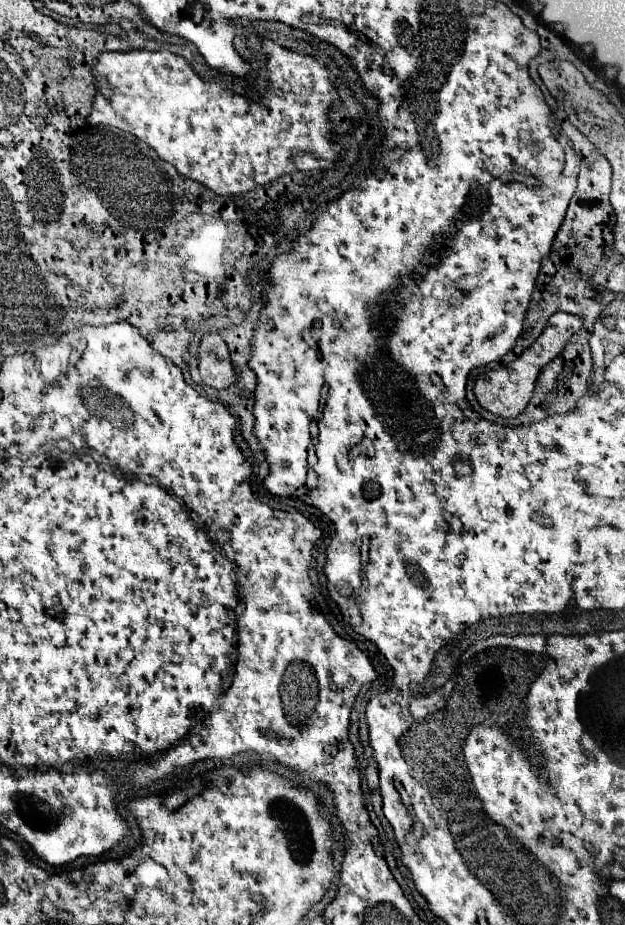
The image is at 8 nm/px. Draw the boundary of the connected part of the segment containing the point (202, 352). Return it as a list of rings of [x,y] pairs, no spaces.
[[[205,334],[201,338],[197,362],[205,384],[213,388],[227,388],[235,382],[229,350],[225,348],[225,342],[219,334]]]

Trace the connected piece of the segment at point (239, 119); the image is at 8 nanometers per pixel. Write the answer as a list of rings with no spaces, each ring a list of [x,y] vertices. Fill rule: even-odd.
[[[265,40],[265,50],[269,52],[269,82],[271,88],[261,100],[261,106],[251,106],[249,100],[221,90],[217,84],[203,82],[197,78],[193,68],[185,58],[175,56],[167,50],[131,50],[131,52],[105,52],[99,56],[95,72],[101,80],[111,86],[111,96],[105,98],[97,94],[93,110],[89,114],[91,124],[109,124],[121,128],[139,140],[147,142],[165,162],[173,164],[183,176],[201,182],[215,194],[239,194],[249,192],[261,184],[267,184],[283,174],[293,174],[297,170],[317,170],[327,168],[337,160],[337,146],[329,140],[329,120],[327,112],[331,104],[339,98],[333,88],[333,76],[315,58],[289,52],[283,46]]]

